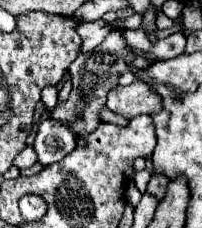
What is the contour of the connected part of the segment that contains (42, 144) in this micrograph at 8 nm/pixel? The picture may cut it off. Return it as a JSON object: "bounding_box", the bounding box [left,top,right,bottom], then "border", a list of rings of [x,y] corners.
{"bounding_box":[33,118,77,166],"border":[[[51,118],[39,124],[39,132],[37,132],[33,150],[41,166],[49,166],[53,162],[63,160],[75,146],[77,142],[73,134],[69,134],[67,126],[61,126],[59,122],[53,122]]]}

